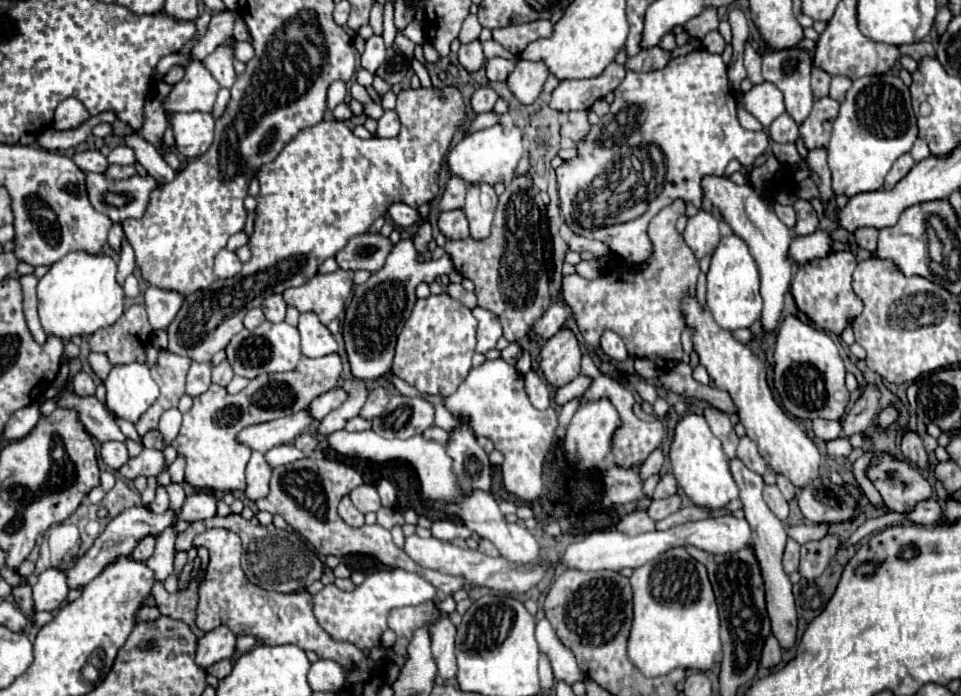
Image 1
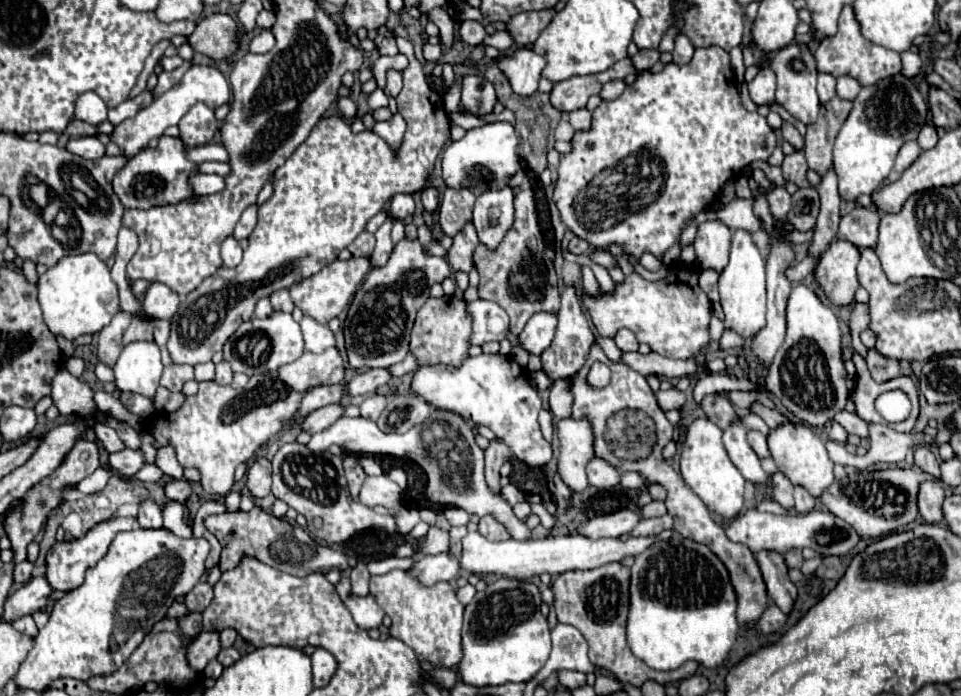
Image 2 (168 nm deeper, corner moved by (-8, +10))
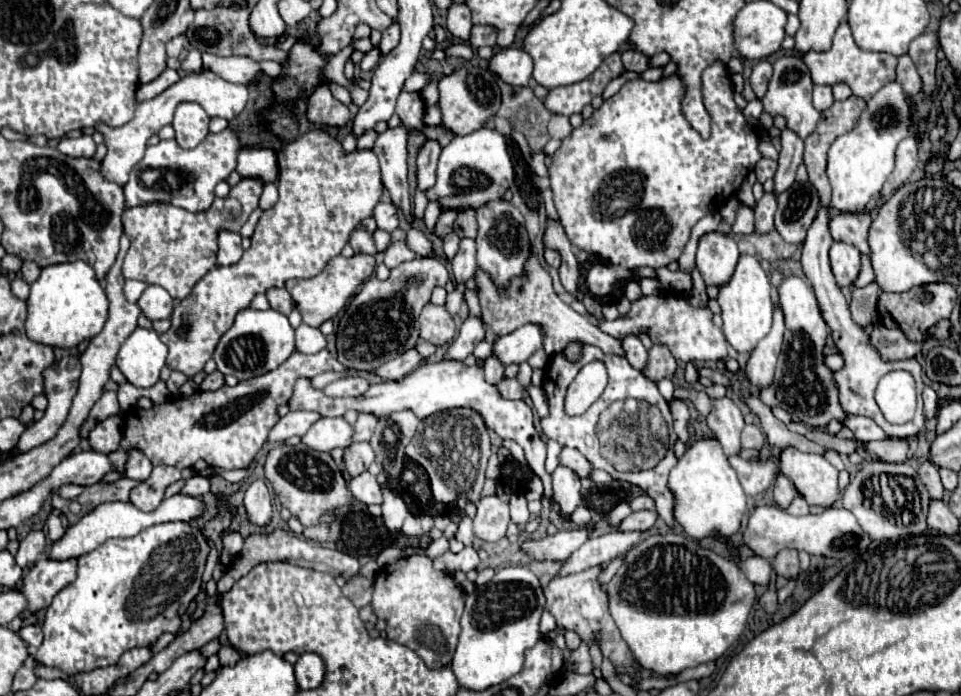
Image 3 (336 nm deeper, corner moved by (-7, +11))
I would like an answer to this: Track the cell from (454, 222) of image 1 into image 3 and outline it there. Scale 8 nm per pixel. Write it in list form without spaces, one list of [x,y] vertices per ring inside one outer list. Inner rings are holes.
[[[462,239],[456,257],[452,259],[452,273],[458,283],[466,283],[478,269],[474,239]]]

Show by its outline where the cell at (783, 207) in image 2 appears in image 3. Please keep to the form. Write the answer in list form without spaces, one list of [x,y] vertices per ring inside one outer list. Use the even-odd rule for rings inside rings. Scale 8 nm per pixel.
[[[774,191],[764,193],[762,199],[754,207],[756,215],[756,231],[758,233],[768,233],[774,229],[774,213],[778,209],[778,195]]]

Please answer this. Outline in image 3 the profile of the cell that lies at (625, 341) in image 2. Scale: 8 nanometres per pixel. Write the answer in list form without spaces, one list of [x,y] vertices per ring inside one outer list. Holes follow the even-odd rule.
[[[624,337],[622,339],[622,347],[624,347],[624,351],[626,351],[626,359],[630,361],[630,365],[634,367],[634,369],[642,369],[644,365],[646,365],[646,349],[644,349],[644,345],[640,343],[640,339],[638,337]]]

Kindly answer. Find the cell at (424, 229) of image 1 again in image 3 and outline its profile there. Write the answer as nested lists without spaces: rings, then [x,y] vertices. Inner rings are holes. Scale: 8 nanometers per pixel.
[[[436,141],[424,143],[418,155],[418,189],[428,191],[436,183],[436,163],[440,157],[440,145]]]

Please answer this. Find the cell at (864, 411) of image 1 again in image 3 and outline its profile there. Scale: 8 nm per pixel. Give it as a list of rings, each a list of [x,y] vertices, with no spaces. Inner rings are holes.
[[[874,325],[870,333],[870,345],[878,351],[884,361],[902,361],[920,353],[922,345],[910,343],[902,331],[886,329],[884,325]]]

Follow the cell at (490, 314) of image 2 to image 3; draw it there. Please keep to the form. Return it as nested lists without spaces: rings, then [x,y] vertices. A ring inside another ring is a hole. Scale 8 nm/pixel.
[[[468,315],[466,321],[462,323],[458,337],[454,339],[454,343],[448,347],[446,357],[448,359],[466,359],[468,353],[472,353],[472,349],[486,337],[486,325],[480,317]]]

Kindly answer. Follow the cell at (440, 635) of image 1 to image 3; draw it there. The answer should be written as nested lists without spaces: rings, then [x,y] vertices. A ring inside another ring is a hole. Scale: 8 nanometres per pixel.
[[[426,555],[402,557],[400,561],[382,567],[374,581],[372,607],[378,617],[386,619],[386,635],[392,641],[410,647],[430,669],[452,663],[464,611],[464,593],[450,575],[434,571],[432,561]]]

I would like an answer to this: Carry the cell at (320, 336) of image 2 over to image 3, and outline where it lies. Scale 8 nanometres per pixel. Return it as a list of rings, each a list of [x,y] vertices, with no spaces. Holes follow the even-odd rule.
[[[302,323],[296,329],[296,351],[300,353],[318,353],[326,347],[326,337],[320,329]]]

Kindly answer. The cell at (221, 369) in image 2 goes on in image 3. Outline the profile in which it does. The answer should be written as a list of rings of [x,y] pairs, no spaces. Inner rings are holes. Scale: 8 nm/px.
[[[220,371],[210,373],[210,375],[202,381],[202,385],[200,385],[202,391],[214,391],[214,389],[220,389],[220,387],[224,387],[224,375],[222,375]]]

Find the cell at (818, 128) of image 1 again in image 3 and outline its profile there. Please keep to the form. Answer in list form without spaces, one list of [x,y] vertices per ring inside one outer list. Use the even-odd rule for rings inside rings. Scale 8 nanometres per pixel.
[[[848,97],[844,101],[834,101],[834,105],[826,111],[822,111],[820,123],[816,129],[804,139],[804,165],[810,175],[810,183],[820,193],[820,203],[828,205],[830,203],[830,183],[826,175],[826,153],[832,145],[832,141],[838,135],[844,135],[854,127],[854,119],[858,119],[858,111],[866,107],[864,99],[858,97]]]

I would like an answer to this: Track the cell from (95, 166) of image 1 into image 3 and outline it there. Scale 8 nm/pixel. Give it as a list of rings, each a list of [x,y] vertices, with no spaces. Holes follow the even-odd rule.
[[[82,135],[76,139],[64,137],[58,143],[58,151],[62,151],[64,155],[74,155],[74,157],[94,157],[96,143],[90,135]]]

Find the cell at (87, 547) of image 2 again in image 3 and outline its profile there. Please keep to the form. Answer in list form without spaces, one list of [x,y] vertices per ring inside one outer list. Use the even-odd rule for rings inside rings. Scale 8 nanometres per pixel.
[[[76,557],[58,561],[58,559],[38,559],[36,565],[28,571],[22,583],[22,593],[26,595],[30,607],[22,613],[22,617],[28,617],[52,603],[52,597],[70,585],[76,579]]]

